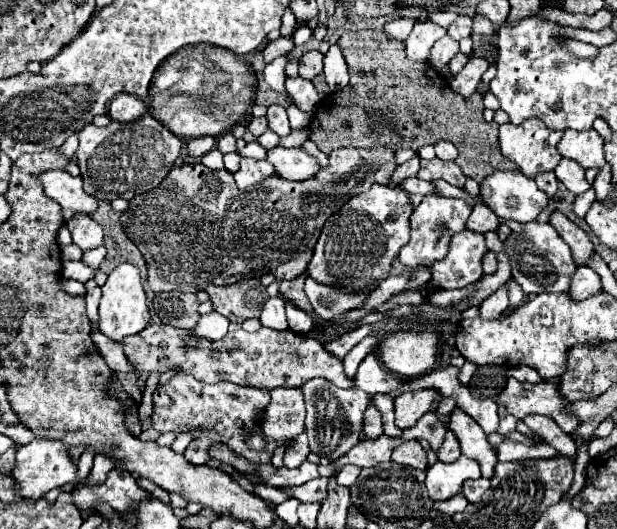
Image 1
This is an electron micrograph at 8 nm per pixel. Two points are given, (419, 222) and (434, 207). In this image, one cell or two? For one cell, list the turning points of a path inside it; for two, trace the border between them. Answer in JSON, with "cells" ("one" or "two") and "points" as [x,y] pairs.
{"cells":"one","points":[[426,214]]}

